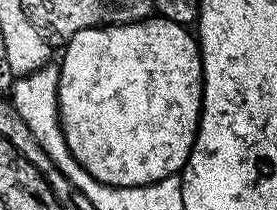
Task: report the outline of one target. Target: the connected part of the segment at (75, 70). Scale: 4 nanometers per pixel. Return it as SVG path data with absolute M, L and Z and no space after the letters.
M149 17L142 19L138 23L120 23L116 27L91 27L90 29L82 29L78 33L74 33L67 40L68 48L64 51L64 60L58 63L60 69L60 84L58 85L58 101L60 102L60 125L64 129L64 136L66 137L66 145L70 149L70 153L78 161L78 165L82 165L82 169L86 169L86 173L90 173L90 177L94 177L98 181L102 181L111 187L137 187L138 185L146 185L147 183L157 183L171 175L180 175L184 170L186 161L192 152L192 146L196 144L196 132L200 126L200 102L204 96L204 70L202 69L202 61L200 60L200 44L197 36L192 35L187 26L182 23L175 23L163 17Z

